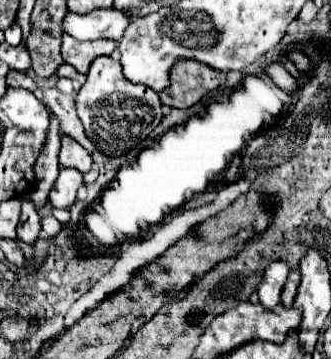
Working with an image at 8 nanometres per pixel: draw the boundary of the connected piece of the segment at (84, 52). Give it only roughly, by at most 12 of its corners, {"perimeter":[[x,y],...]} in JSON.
{"perimeter":[[63,35],[63,61],[79,73],[99,55],[111,55],[115,41],[77,41]]}

